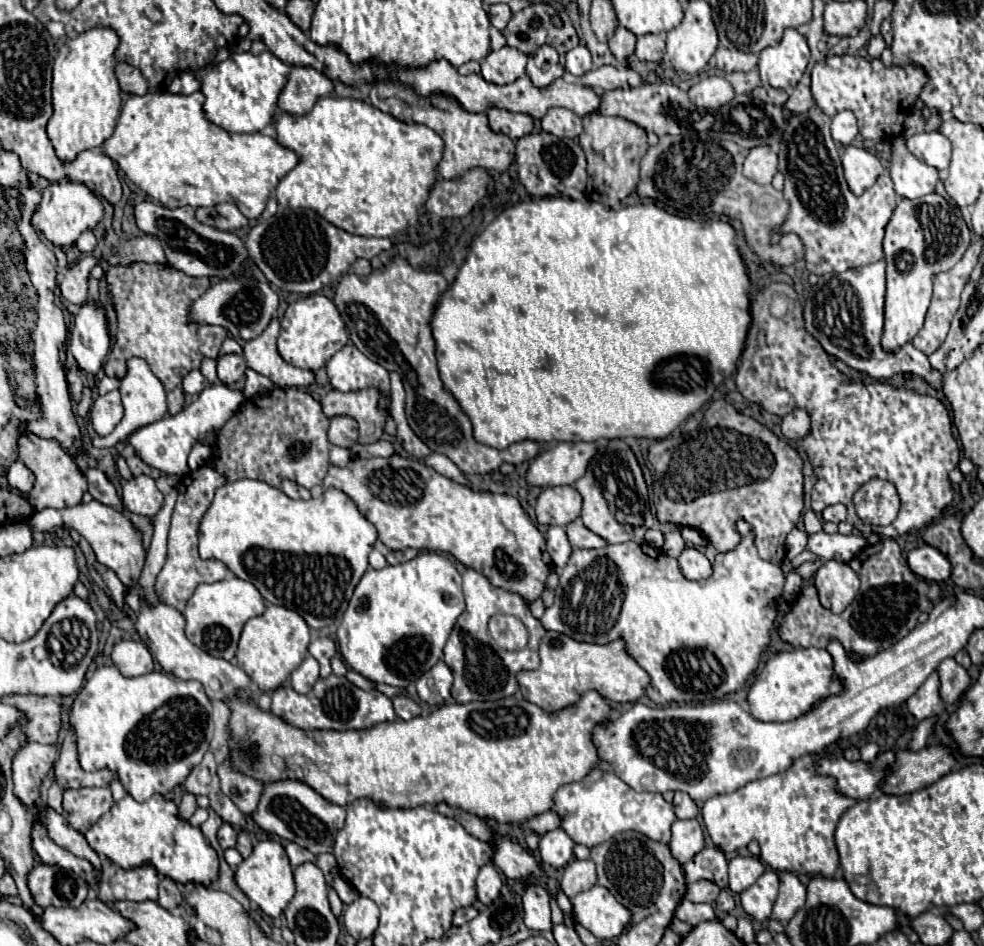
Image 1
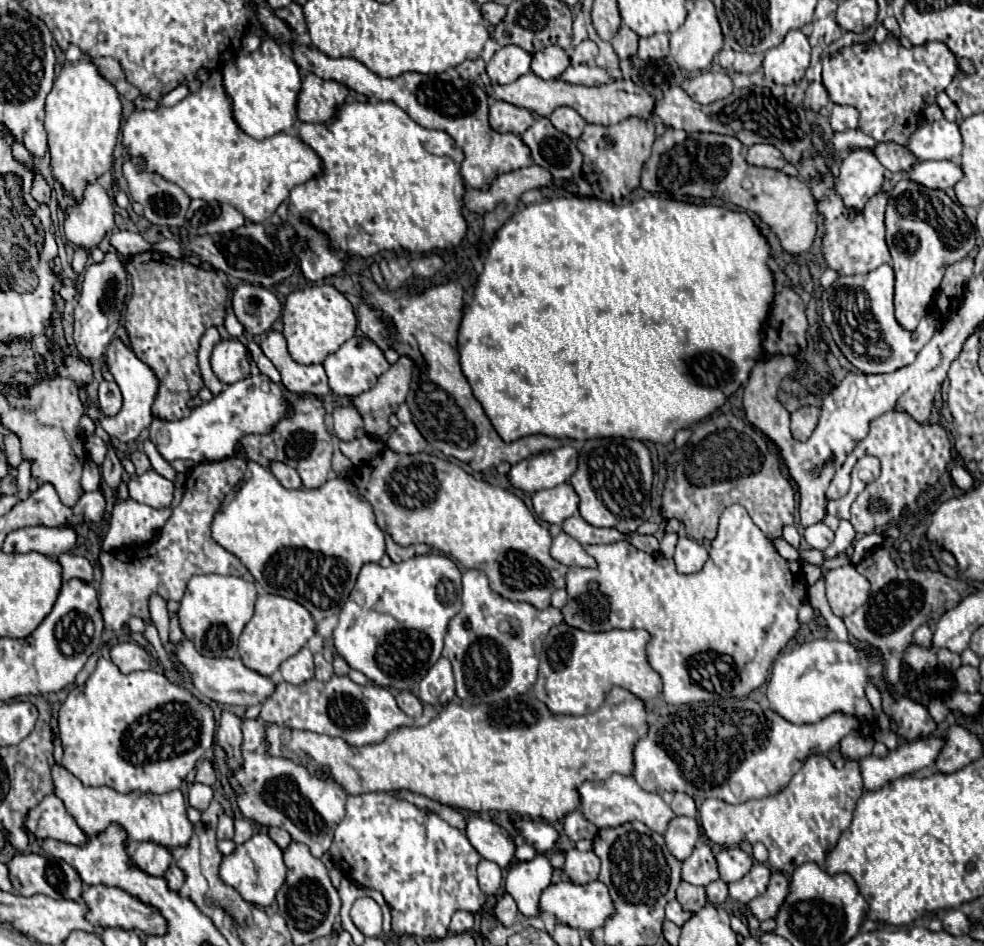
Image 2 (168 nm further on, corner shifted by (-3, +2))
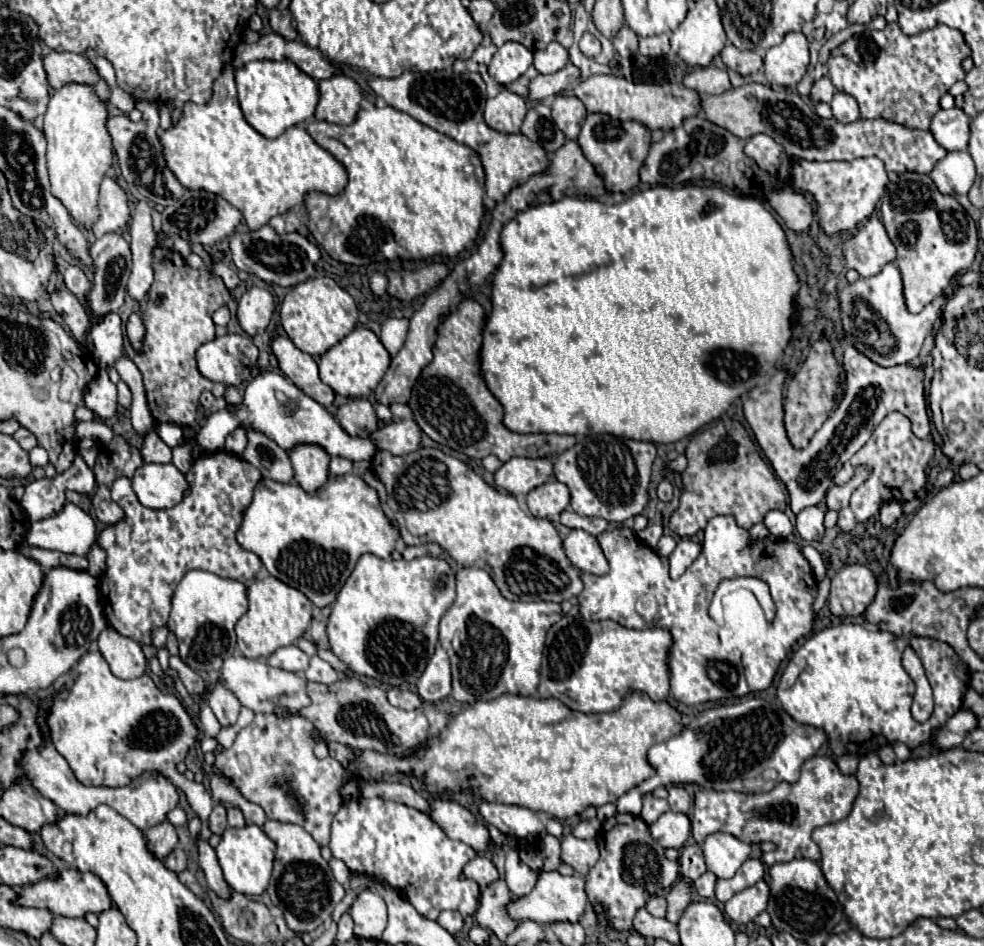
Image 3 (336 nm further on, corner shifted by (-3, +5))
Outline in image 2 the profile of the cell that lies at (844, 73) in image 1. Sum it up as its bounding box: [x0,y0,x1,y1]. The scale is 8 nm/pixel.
[822,34,958,144]

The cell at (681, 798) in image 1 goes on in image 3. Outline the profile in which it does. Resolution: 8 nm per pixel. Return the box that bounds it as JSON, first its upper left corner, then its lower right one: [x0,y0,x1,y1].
[668,785,692,813]

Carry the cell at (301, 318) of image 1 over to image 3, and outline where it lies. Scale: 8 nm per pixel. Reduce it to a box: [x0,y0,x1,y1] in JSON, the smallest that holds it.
[280,277,358,357]

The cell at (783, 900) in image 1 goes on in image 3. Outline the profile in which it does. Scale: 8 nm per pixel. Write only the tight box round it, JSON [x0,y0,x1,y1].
[726,881,770,925]

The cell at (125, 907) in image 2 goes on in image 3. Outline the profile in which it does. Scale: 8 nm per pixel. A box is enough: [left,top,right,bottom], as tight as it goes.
[22,869,114,917]

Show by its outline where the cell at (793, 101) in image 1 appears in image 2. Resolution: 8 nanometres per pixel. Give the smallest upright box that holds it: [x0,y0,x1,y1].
[804,82,830,112]

